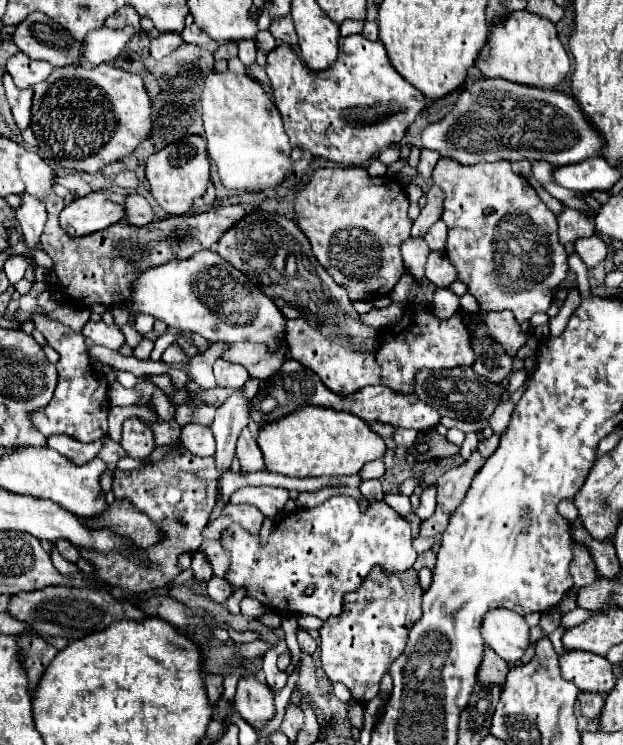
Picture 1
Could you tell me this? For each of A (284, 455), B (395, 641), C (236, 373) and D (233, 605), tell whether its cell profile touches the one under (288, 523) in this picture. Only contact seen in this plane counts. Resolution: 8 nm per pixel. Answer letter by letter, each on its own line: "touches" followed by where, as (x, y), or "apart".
A: apart
B: touches (362, 584)
C: apart
D: touches (243, 590)

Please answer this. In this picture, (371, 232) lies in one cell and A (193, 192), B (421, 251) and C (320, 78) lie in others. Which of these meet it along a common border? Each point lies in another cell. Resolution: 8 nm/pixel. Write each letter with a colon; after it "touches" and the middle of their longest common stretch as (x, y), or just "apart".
A: apart
B: touches (400, 252)
C: touches (353, 166)

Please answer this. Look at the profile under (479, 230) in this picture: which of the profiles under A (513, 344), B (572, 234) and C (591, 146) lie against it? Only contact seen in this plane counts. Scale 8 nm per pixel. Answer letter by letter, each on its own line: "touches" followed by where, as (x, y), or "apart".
A: touches (501, 311)
B: touches (556, 232)
C: touches (475, 163)

